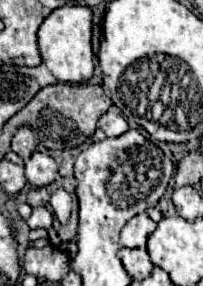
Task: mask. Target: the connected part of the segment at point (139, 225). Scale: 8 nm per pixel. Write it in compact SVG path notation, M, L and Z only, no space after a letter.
M138 213L124 225L120 233L120 245L122 247L146 247L148 235L154 229L156 229L156 223L146 213Z

